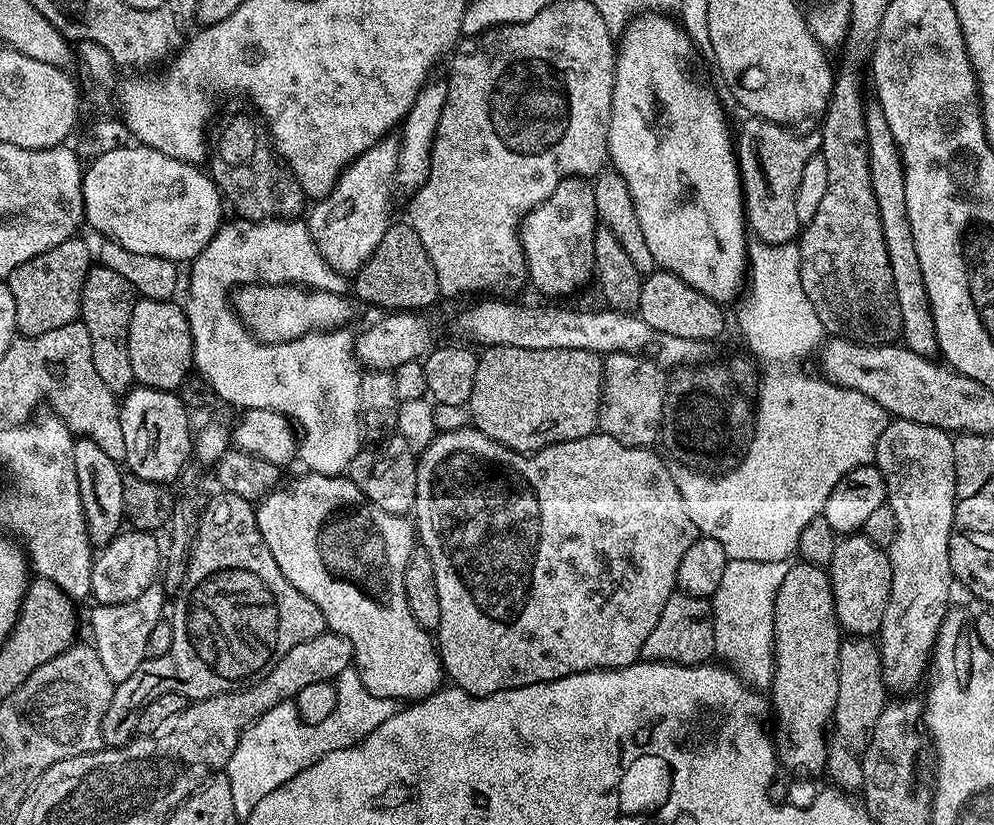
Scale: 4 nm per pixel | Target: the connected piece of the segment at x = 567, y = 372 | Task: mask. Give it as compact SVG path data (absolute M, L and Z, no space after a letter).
M509 344L488 346L479 353L474 390L467 402L470 420L482 434L515 452L531 454L558 442L586 438L600 423L600 395L604 385L601 353L565 348L519 348Z

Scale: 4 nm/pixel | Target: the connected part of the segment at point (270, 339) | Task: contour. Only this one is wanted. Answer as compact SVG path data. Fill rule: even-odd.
M246 284L235 293L234 307L237 316L259 343L281 344L302 338L307 332L345 327L352 316L353 304L346 297L338 292L309 290L294 284Z

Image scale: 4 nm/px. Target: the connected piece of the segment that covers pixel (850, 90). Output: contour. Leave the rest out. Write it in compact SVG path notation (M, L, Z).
M852 72L835 77L832 97L824 111L820 133L820 151L826 162L826 195L818 206L814 218L803 225L798 237L800 246L800 277L802 290L810 298L810 306L818 314L825 333L841 340L853 340L857 344L891 344L900 340L902 314L898 310L898 294L894 294L894 274L890 274L890 258L886 254L886 240L882 238L881 219L878 218L878 202L874 202L874 190L870 186L870 160L866 142L864 110L866 100L860 97L860 84Z

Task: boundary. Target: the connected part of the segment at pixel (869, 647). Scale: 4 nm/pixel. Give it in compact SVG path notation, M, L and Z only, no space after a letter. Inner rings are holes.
M872 638L841 639L838 654L838 702L832 712L831 723L835 734L841 735L857 754L863 753L870 742L874 726L889 699L888 695L890 692L884 682L877 641Z

